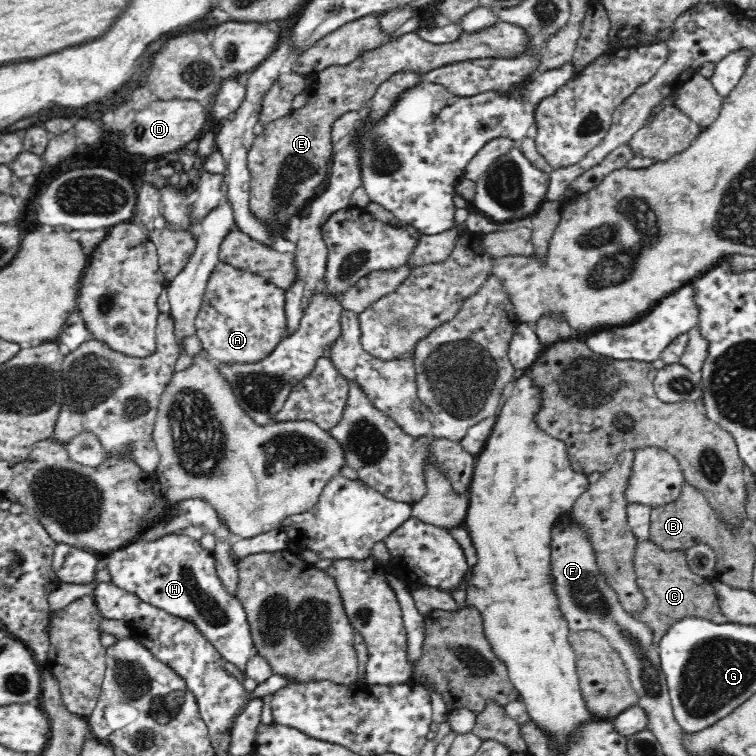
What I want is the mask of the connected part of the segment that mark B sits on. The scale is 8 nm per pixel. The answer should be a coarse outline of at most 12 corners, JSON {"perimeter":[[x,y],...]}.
{"perimeter":[[685,483],[651,509],[650,540],[665,549],[709,544],[717,578],[749,590],[750,532],[730,531]]}

